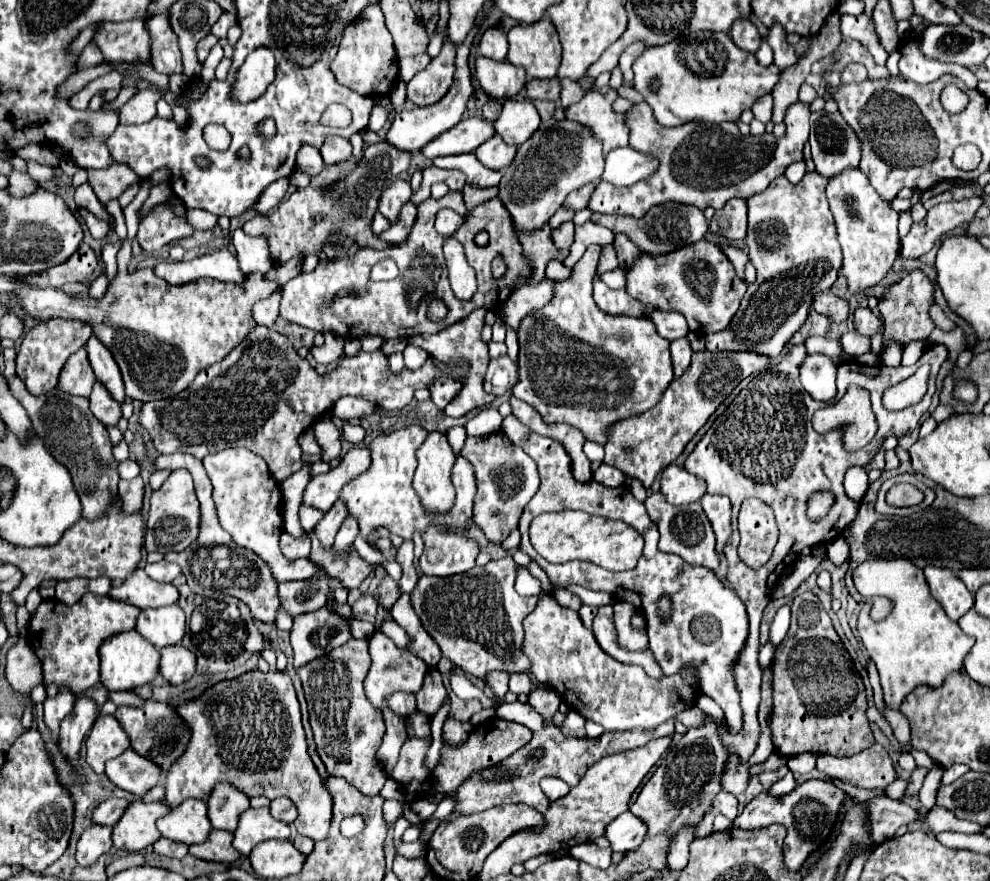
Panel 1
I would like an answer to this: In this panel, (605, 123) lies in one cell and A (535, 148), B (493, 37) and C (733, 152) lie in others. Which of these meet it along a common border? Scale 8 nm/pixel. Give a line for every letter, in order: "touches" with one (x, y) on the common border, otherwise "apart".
A: touches (588, 132)
B: apart
C: touches (628, 128)

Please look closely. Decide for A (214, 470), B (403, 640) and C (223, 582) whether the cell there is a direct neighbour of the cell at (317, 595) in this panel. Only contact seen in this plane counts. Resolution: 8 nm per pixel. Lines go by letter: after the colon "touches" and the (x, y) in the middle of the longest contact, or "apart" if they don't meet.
A: touches (302, 579)
B: apart
C: touches (279, 596)

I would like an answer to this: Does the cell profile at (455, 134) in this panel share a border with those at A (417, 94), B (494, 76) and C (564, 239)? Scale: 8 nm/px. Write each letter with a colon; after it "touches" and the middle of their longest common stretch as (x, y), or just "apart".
A: apart
B: apart
C: apart

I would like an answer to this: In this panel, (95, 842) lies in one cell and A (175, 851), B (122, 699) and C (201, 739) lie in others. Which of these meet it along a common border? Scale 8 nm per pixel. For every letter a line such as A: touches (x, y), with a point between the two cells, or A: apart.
A: apart
B: apart
C: apart

